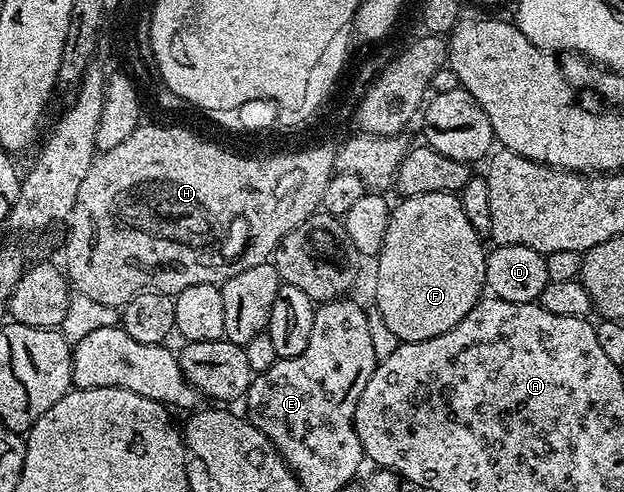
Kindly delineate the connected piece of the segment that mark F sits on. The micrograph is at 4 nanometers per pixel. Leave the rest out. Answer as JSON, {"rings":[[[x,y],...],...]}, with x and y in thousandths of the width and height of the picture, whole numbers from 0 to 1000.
{"rings":[[[705,388],[704,392],[678,392],[676,396],[659,396],[641,407],[643,415],[628,423],[630,439],[620,457],[620,482],[614,482],[614,506],[601,522],[604,535],[604,616],[601,628],[620,652],[627,677],[633,677],[638,693],[646,697],[663,697],[665,693],[684,693],[691,685],[704,685],[716,677],[737,652],[737,648],[764,618],[779,589],[777,579],[777,522],[779,504],[771,504],[772,480],[755,465],[755,449],[748,449],[748,433],[742,433],[742,417],[731,394]]]}

